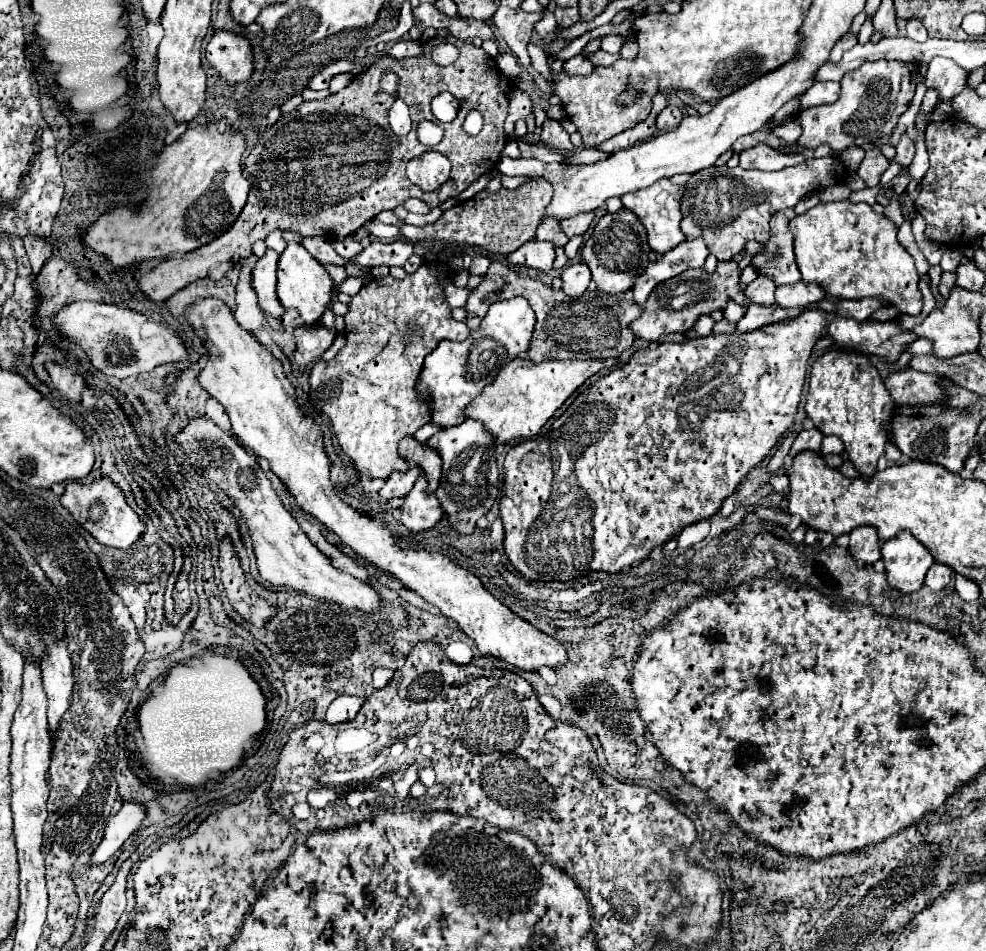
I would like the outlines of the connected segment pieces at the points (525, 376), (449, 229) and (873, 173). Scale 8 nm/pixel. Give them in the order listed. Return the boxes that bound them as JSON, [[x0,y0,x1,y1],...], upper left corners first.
[[467,358,619,444],[401,178,553,254],[857,144,889,186]]

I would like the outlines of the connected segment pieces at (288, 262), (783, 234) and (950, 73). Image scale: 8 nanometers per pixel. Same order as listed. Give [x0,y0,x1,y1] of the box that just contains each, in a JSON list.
[[277,242,333,324],[751,210,801,286],[925,58,967,100]]

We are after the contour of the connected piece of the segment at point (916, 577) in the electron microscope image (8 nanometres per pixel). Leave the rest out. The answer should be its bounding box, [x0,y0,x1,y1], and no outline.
[881,532,935,594]

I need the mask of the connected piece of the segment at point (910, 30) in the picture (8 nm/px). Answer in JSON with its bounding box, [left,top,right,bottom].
[905,18,927,42]

